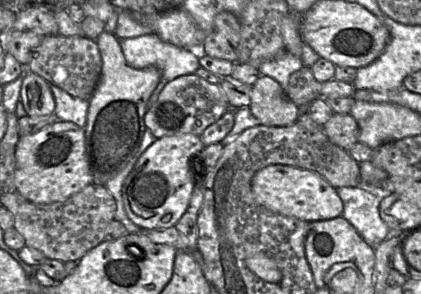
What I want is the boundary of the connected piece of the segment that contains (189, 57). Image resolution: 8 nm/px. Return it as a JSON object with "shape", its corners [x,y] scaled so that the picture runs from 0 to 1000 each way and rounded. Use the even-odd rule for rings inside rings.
{"shape":[[[366,112],[285,133],[285,156],[311,228],[342,235],[366,224],[380,238],[382,276],[356,327],[356,361],[401,279],[435,255],[463,252],[477,228],[475,170],[416,156]]]}

